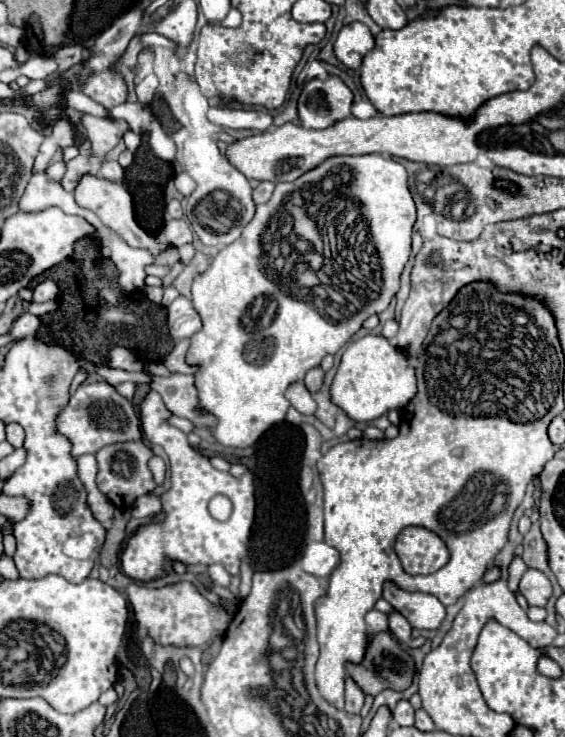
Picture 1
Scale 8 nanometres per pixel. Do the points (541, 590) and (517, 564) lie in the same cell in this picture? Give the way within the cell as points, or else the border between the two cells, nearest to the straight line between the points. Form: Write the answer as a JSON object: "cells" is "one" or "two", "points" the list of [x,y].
{"cells":"two","points":[[520,593],[519,582],[521,576],[525,573],[525,570],[528,567]]}

